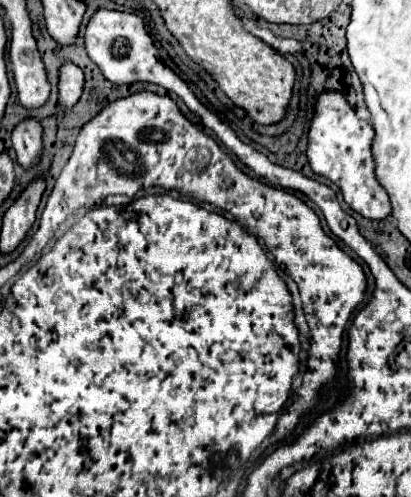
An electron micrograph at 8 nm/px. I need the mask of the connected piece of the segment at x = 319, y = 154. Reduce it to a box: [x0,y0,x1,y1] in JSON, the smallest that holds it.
[307,92,391,220]

